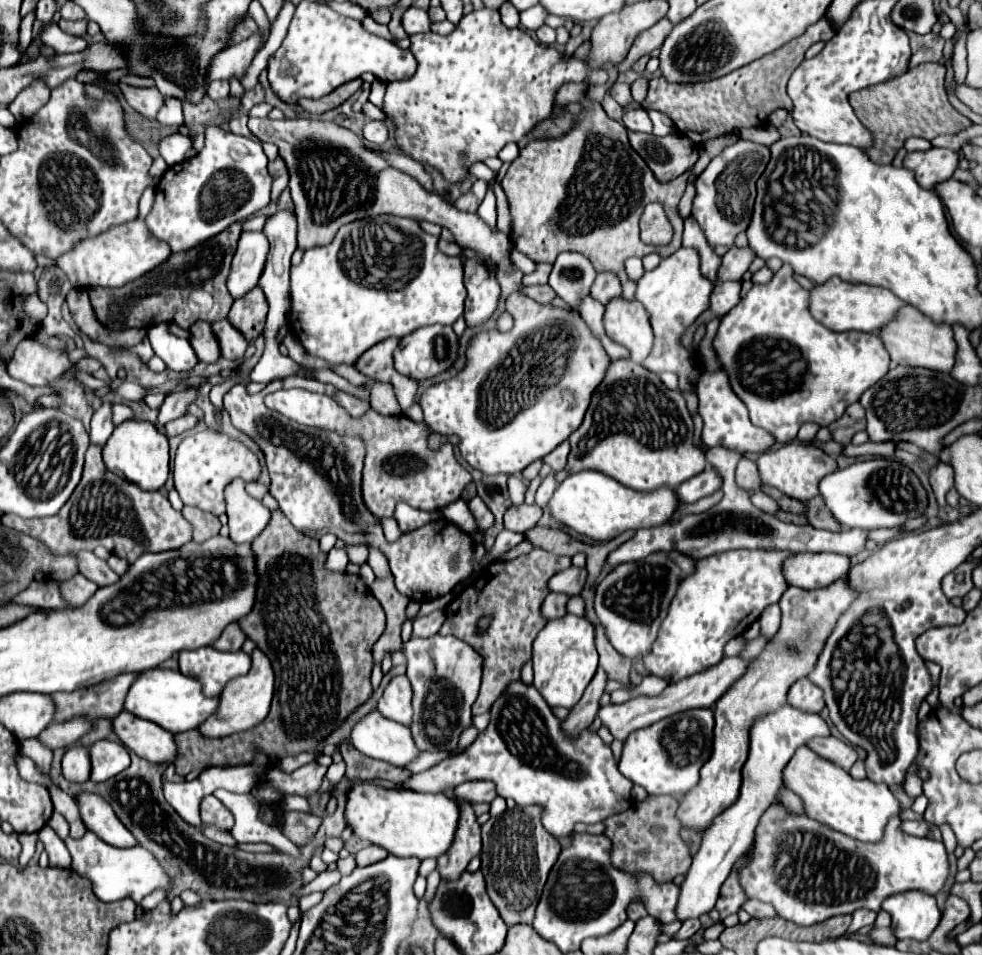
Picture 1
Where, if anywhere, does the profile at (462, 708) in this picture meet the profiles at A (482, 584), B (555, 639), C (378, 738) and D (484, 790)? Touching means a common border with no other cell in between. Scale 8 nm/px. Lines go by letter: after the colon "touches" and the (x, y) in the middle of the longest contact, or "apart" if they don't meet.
A: touches (481, 663)
B: apart
C: touches (413, 740)
D: apart

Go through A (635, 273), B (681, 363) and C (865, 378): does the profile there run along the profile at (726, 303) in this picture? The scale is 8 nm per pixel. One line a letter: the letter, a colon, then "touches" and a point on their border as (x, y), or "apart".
A: apart
B: touches (710, 295)
C: touches (732, 307)

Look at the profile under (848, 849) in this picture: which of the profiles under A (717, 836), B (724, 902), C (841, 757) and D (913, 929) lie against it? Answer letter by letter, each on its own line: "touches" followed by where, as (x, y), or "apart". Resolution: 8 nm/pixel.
A: touches (757, 824)
B: touches (738, 879)
C: apart
D: touches (904, 891)

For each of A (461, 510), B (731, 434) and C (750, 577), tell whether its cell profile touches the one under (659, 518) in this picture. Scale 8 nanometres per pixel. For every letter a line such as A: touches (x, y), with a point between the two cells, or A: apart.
A: apart
B: apart
C: apart

